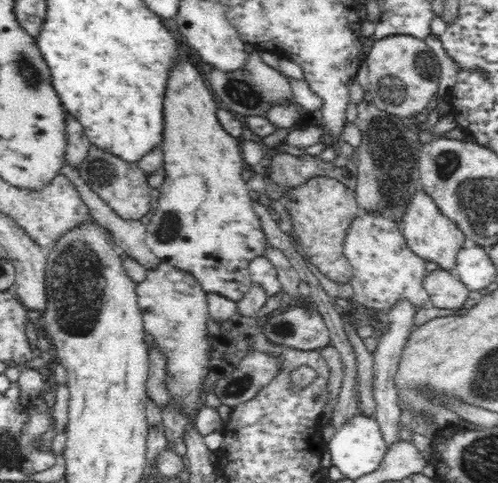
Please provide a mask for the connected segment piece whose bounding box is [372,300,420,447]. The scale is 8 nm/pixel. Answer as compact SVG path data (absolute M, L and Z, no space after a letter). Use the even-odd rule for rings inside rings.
M401 300L387 313L387 321L390 323L390 328L382 336L378 338L378 345L373 352L373 397L376 402L375 419L381 428L381 433L385 443L390 447L396 440L400 440L400 411L401 405L397 388L394 382L394 375L398 370L401 352L404 345L407 343L407 338L410 333L416 328L414 326L414 317L420 311L418 307L414 307L410 300Z

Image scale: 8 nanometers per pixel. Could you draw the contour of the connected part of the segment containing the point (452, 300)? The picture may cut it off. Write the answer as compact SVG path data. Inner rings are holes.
M438 268L424 277L424 288L429 303L439 309L462 310L468 300L469 290L450 270Z

